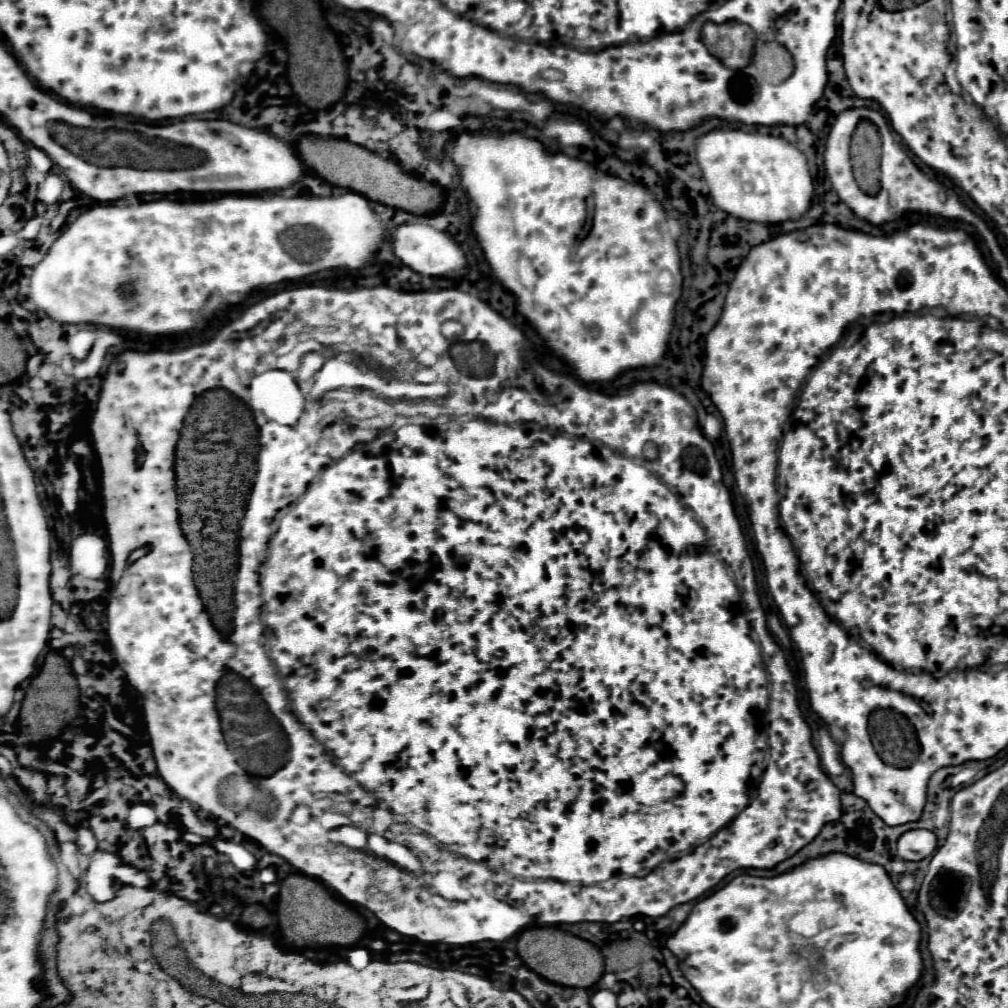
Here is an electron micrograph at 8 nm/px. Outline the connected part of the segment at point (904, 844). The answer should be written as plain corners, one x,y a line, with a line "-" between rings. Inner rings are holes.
913,829
899,837
897,841
897,855
905,861
921,861
937,849
935,833
927,829

